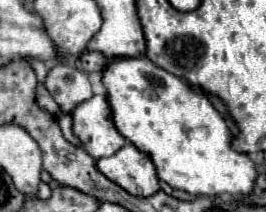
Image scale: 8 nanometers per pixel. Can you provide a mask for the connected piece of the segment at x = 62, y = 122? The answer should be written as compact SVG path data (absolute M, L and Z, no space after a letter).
M61 115L61 117L57 117L57 123L59 123L59 127L61 127L65 139L71 141L73 145L75 145L75 143L79 145L79 139L77 139L77 137L73 135L73 131L71 131L71 117L69 117L69 115Z

